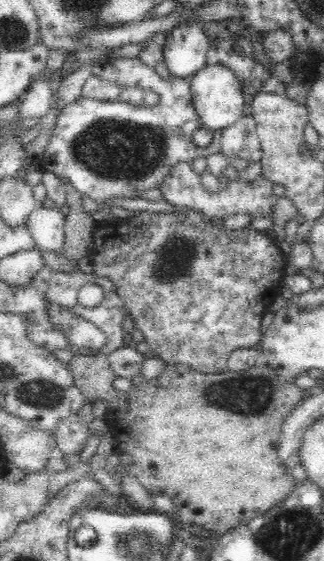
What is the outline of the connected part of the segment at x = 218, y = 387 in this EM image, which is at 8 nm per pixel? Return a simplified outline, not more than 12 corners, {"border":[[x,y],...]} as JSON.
{"border":[[267,364],[112,387],[105,404],[124,471],[192,535],[246,525],[298,485],[284,419],[308,397]]}

